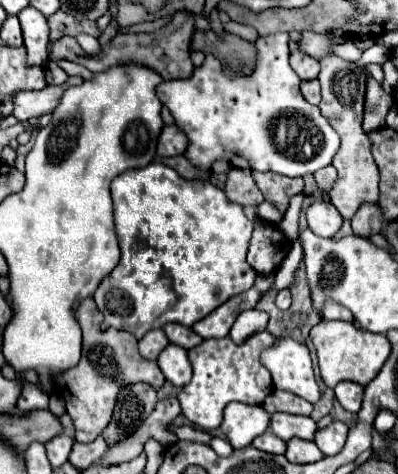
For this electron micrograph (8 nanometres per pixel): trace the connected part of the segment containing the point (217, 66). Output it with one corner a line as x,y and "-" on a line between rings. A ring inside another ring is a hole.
271,34
259,38
255,42
257,64
251,74
227,76
217,56
205,56
203,64
199,68
193,68
193,74
187,80
163,80
157,86
159,100
171,110
175,124
189,138
185,158
197,170
211,176
213,162
235,160
235,168
275,172
297,178
313,174
331,164
339,148
339,136
321,116
319,108
301,96
301,78
289,66
287,44
287,34
-
273,140
275,144
287,144
287,154
277,152
277,148
273,148

